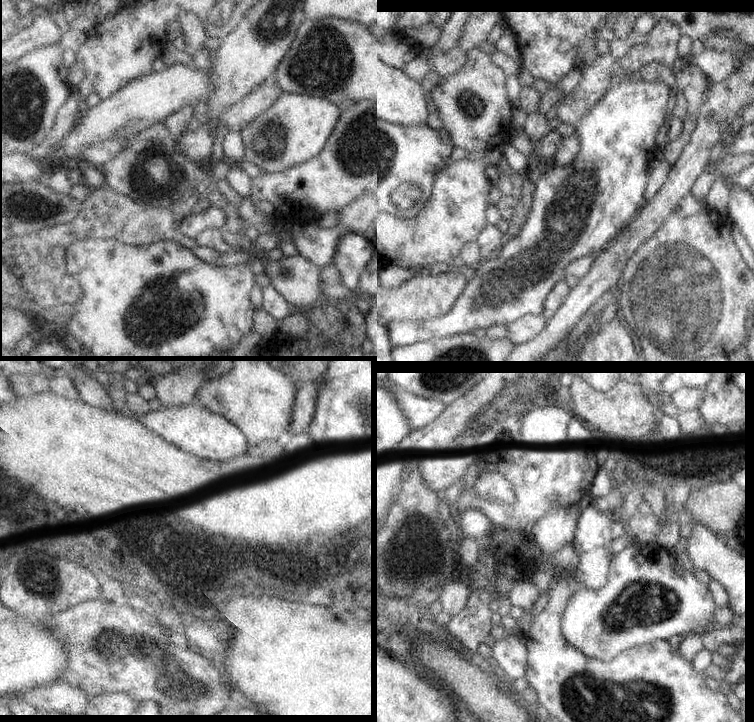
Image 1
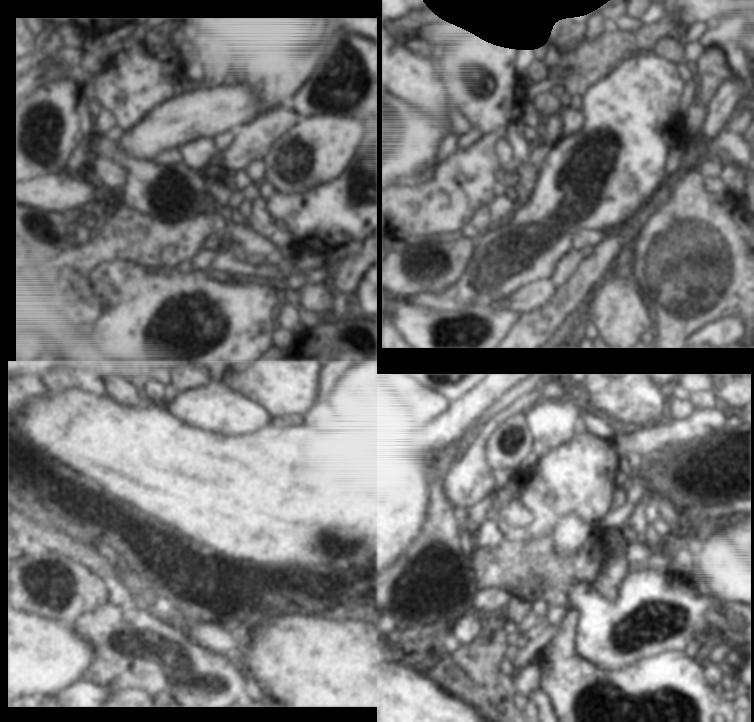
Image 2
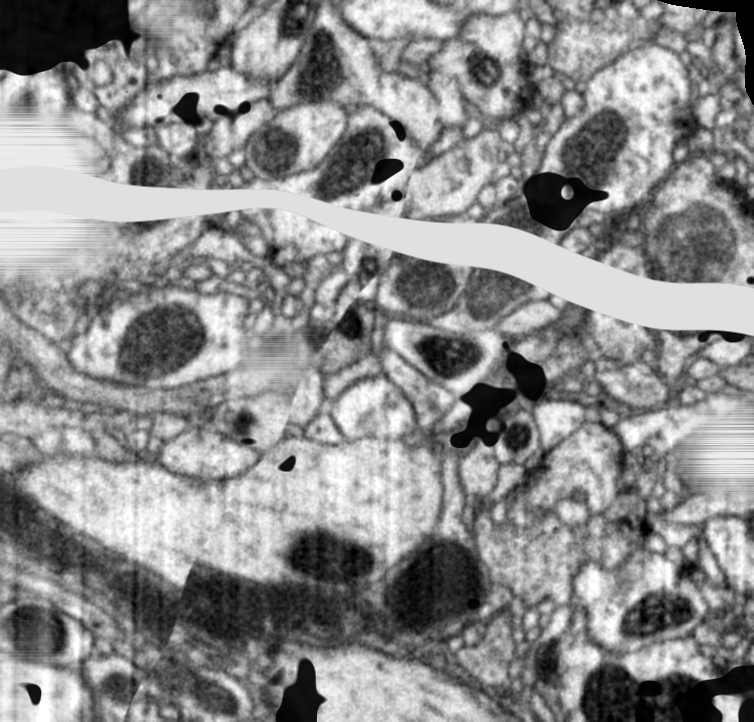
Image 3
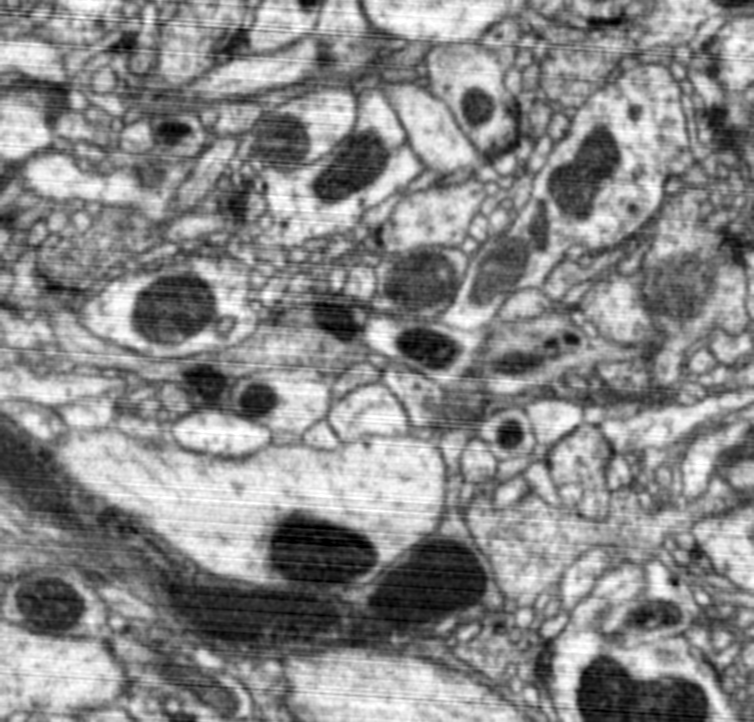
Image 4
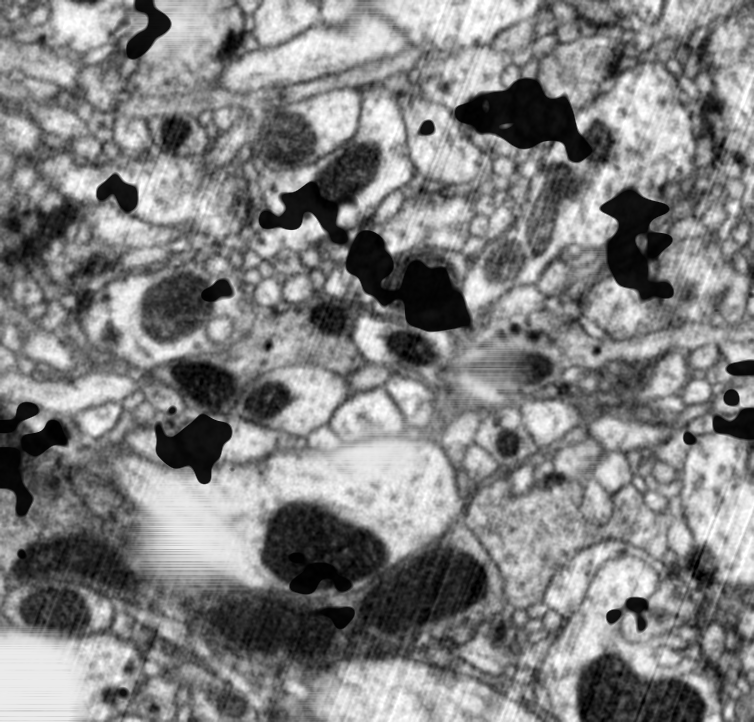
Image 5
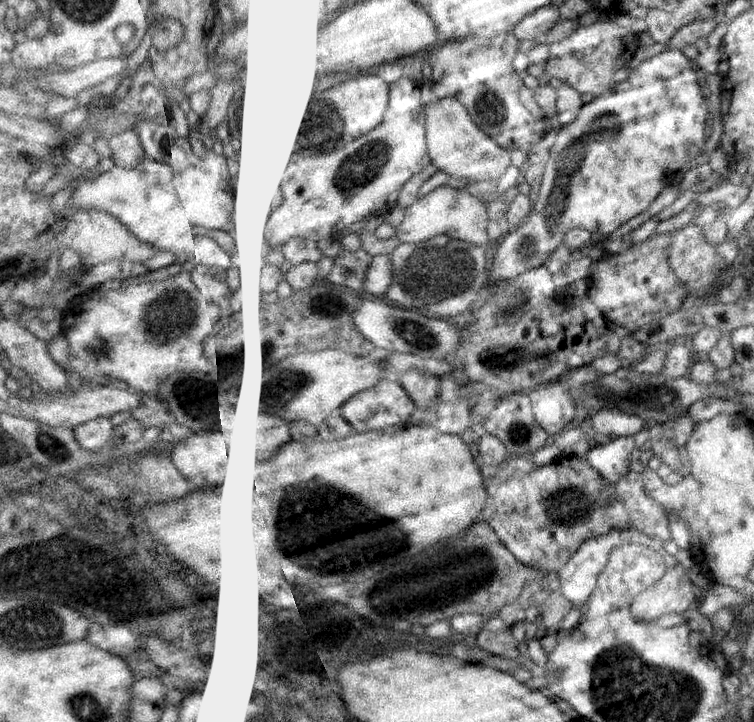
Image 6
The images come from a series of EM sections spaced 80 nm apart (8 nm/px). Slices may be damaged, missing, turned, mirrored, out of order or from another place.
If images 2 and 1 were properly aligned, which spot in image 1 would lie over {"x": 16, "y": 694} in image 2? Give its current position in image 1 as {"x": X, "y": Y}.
{"x": 9, "y": 694}

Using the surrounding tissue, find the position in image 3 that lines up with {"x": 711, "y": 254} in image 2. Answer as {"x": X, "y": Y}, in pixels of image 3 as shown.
{"x": 717, "y": 232}

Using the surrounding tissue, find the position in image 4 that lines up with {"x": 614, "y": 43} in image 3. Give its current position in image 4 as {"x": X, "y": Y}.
{"x": 606, "y": 66}

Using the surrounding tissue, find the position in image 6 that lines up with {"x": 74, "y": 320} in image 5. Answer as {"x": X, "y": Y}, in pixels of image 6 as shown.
{"x": 59, "y": 332}

